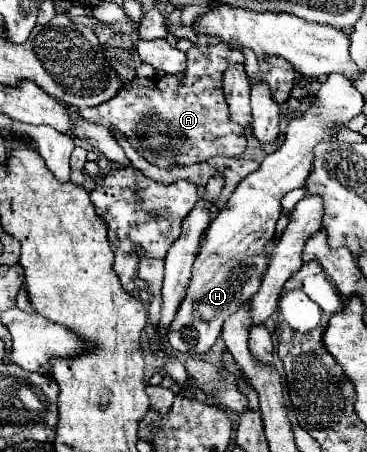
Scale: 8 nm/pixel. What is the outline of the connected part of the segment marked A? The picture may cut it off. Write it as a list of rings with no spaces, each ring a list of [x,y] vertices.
[[[224,44],[192,46],[188,54],[192,56],[188,56],[188,68],[182,76],[134,78],[118,96],[100,106],[78,110],[78,116],[86,122],[120,132],[128,140],[134,136],[140,154],[158,168],[208,162],[216,156],[240,156],[246,150],[246,130],[228,120],[228,108],[224,108],[222,96],[222,76],[230,66],[228,60],[244,60],[244,56]]]

